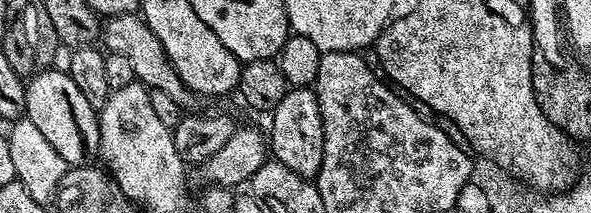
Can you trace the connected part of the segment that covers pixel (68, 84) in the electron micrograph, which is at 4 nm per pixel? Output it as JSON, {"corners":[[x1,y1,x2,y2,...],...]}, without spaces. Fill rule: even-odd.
{"corners":[[51,68,28,78,25,86,24,116,31,123,35,123,35,127,39,127,39,132,47,139,47,143,51,143,51,147,55,147,55,151,59,151,59,155,63,155,66,166,88,166,92,162,89,160,92,157,96,158,101,152,99,147,99,123,97,122,98,110,93,109,91,103,87,103,83,91,79,91,79,87,75,87,75,79,71,79,68,73,61,73,57,69]]}

